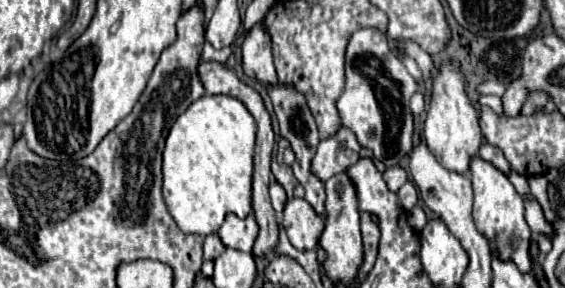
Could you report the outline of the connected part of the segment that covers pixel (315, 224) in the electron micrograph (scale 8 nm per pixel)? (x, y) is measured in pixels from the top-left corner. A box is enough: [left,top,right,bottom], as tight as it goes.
[282,197,326,249]

